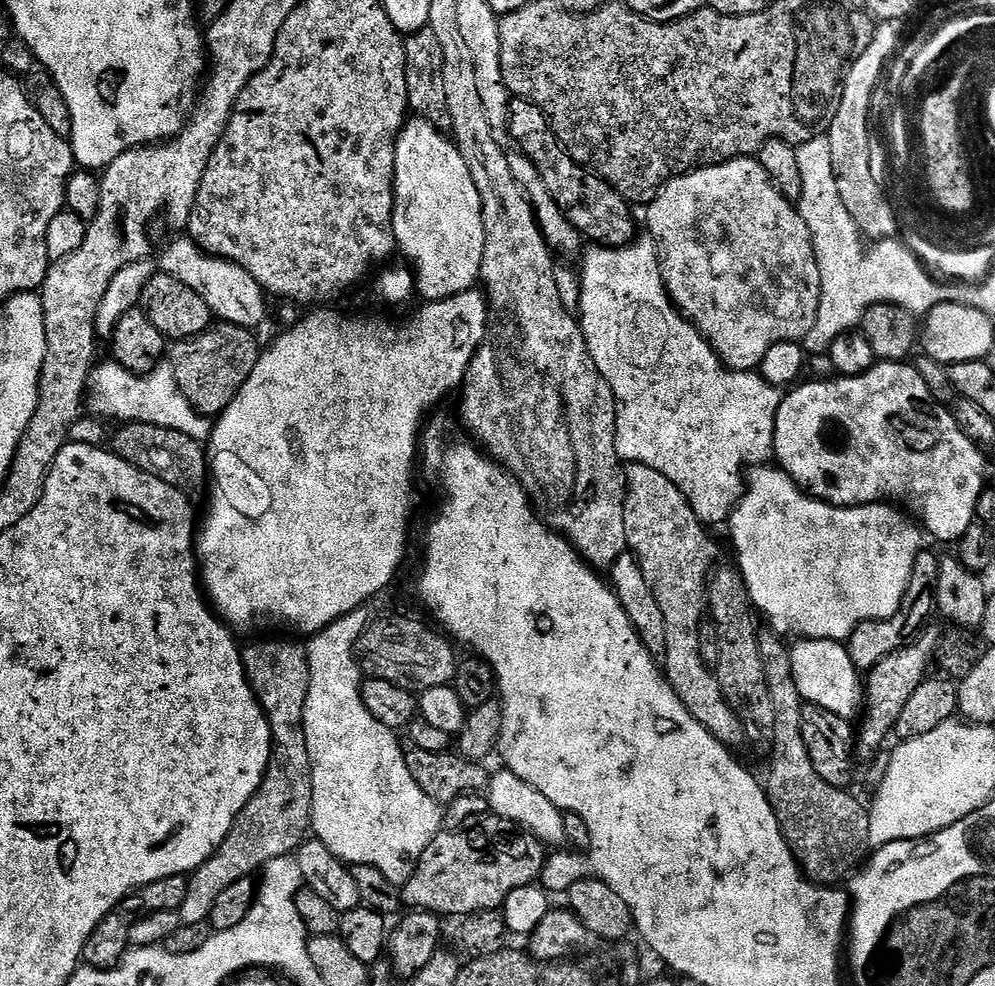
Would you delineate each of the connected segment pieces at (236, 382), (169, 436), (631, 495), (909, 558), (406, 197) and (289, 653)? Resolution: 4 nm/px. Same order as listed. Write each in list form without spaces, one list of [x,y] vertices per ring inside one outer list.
[[[213,323],[202,334],[177,343],[174,371],[180,389],[199,412],[209,418],[219,417],[228,409],[234,398],[254,374],[262,355],[262,344],[256,341],[257,333],[240,324]]]
[[[125,424],[112,436],[111,451],[131,461],[132,464],[165,480],[175,488],[183,488],[195,494],[200,487],[205,487],[210,476],[210,456],[205,445],[195,440],[182,430],[170,430],[153,424]]]
[[[646,464],[627,465],[624,509],[628,527],[628,548],[639,557],[648,583],[656,596],[658,609],[660,608],[661,614],[664,615],[664,624],[668,627],[666,664],[684,664],[684,656],[692,656],[692,632],[702,632],[700,607],[705,607],[706,585],[709,583],[710,573],[717,567],[716,544],[708,537],[709,529],[704,521],[698,518],[692,508],[692,501],[684,491],[666,474]]]
[[[772,467],[751,469],[746,491],[730,517],[732,540],[740,551],[738,568],[757,609],[767,619],[788,624],[797,637],[841,642],[866,622],[898,615],[909,599],[912,575],[918,572],[918,561],[925,551],[921,525],[907,511],[899,512],[899,507],[888,502],[859,508],[830,504],[805,491],[784,468]]]
[[[420,118],[424,120],[409,119],[401,136],[396,144],[396,198],[399,207],[402,211],[399,213],[398,219],[395,221],[394,227],[396,230],[396,243],[399,251],[405,252],[410,259],[416,263],[414,267],[414,282],[420,292],[428,302],[435,302],[437,300],[449,300],[451,296],[457,296],[463,292],[473,291],[477,287],[478,281],[481,279],[484,270],[484,255],[488,246],[488,230],[484,224],[484,200],[480,196],[480,190],[476,185],[476,178],[474,169],[464,152],[461,151],[460,145],[451,135],[443,136],[434,125],[431,124],[431,119]]]
[[[268,640],[265,644],[256,644],[243,653],[244,666],[250,673],[250,680],[258,689],[262,703],[272,721],[274,735],[274,755],[268,775],[259,791],[252,796],[252,801],[244,808],[243,815],[237,821],[232,833],[224,840],[224,845],[216,851],[191,877],[192,889],[186,894],[186,902],[178,909],[185,925],[198,924],[209,919],[215,904],[228,887],[234,886],[240,879],[246,879],[259,873],[264,865],[274,858],[293,855],[304,843],[312,827],[312,794],[314,791],[314,756],[310,751],[307,736],[304,734],[304,702],[308,697],[310,666],[308,654],[303,643],[295,644],[292,640]]]

